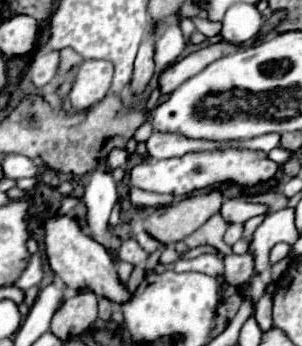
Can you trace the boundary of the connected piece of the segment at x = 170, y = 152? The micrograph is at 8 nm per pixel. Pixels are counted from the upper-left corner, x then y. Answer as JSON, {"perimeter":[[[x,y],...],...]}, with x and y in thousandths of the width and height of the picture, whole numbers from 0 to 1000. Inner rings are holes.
{"perimeter":[[[507,384],[487,408],[487,454],[500,460],[560,460],[560,454],[593,454],[626,436],[685,436],[685,431],[719,431],[732,413],[705,408],[632,408],[619,396],[593,396],[579,384]]]}

